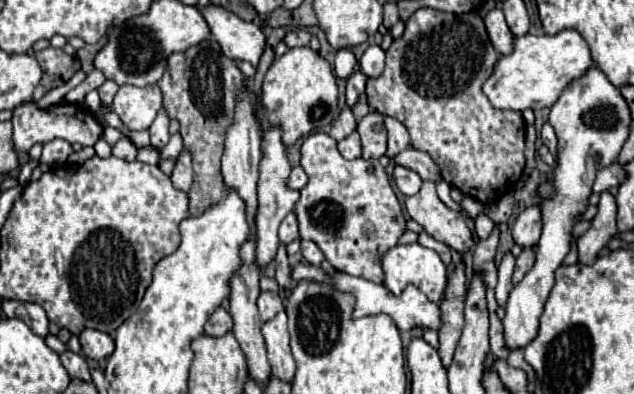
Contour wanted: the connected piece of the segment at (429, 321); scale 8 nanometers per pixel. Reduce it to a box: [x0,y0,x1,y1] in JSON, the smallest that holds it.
[291,265,441,331]

